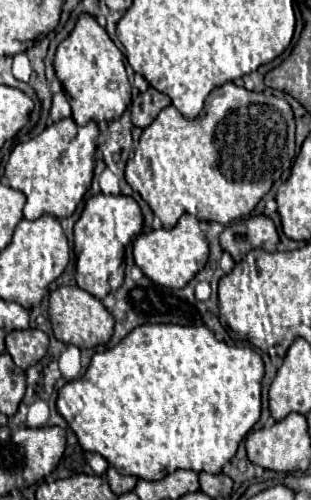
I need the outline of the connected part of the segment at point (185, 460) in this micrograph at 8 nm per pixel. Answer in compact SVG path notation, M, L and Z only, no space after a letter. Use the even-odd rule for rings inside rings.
M138 326L134 328L120 344L116 344L112 350L98 352L92 356L92 362L82 378L72 380L64 384L58 390L58 412L64 416L68 426L78 436L78 442L84 450L96 452L104 456L120 474L138 476L144 480L162 480L166 474L172 474L176 468L194 470L194 472L208 472L208 474L220 474L222 466L232 460L232 456L238 450L238 444L248 434L248 430L260 420L260 390L262 390L262 376L264 376L264 364L262 358L250 348L250 346L228 346L226 342L218 342L214 334L206 326Z

